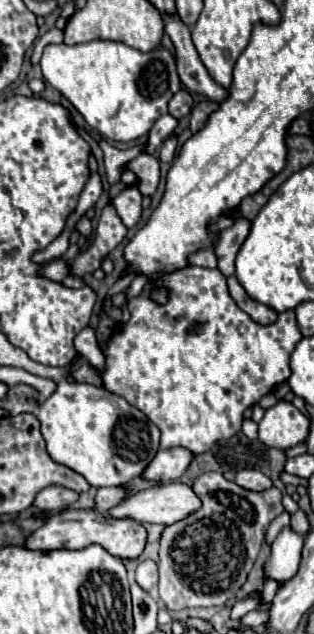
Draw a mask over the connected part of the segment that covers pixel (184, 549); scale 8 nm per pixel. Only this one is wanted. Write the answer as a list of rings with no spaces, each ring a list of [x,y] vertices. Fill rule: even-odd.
[[[221,473],[199,475],[193,491],[201,497],[203,507],[193,517],[165,527],[161,535],[159,597],[169,611],[225,605],[233,599],[253,569],[269,523],[285,511],[277,487],[249,491],[227,481]],[[237,527],[243,545],[237,545]]]

